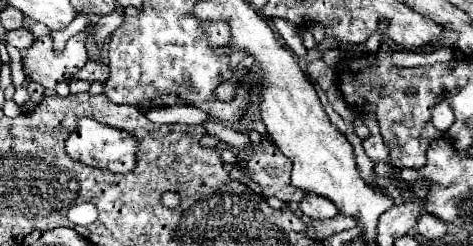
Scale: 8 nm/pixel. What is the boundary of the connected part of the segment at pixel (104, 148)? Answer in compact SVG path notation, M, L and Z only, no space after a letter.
M89 117L79 119L73 135L69 135L65 139L65 149L67 149L69 157L83 161L87 165L93 165L93 167L109 169L113 173L125 175L137 167L137 139L129 131L109 127L105 123L89 119Z

